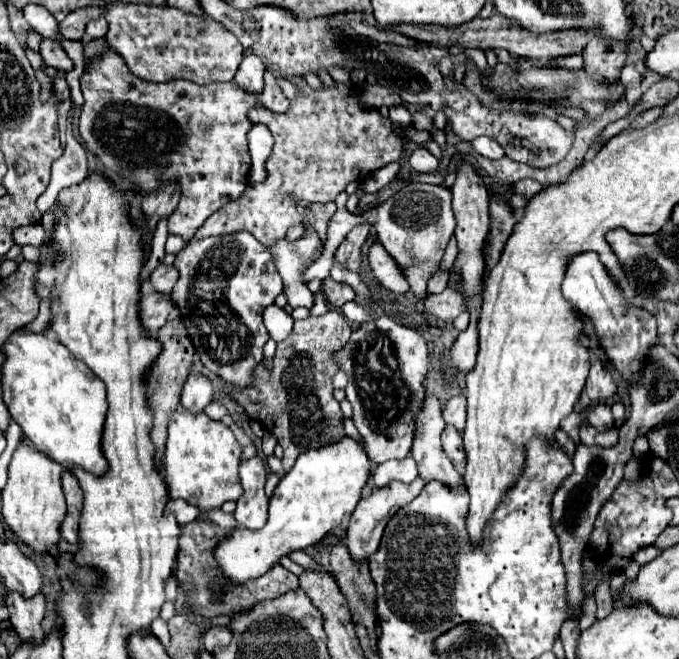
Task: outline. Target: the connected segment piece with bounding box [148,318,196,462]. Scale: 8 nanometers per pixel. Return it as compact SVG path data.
M180 318L168 322L162 326L162 330L158 330L156 338L160 340L160 344L164 346L162 348L162 354L158 356L156 364L150 368L148 372L148 404L154 412L154 426L152 426L152 442L156 446L156 460L162 462L162 456L164 456L164 442L166 442L166 434L168 434L168 420L170 420L170 414L178 408L180 404L180 392L182 392L182 382L186 380L186 374L190 372L192 368L192 362L194 362L194 344L182 324Z

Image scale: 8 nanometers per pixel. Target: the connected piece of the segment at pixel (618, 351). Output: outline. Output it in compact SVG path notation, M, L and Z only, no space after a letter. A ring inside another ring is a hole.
M586 252L570 260L566 278L562 282L562 294L566 300L578 306L578 310L586 318L592 320L600 346L606 350L614 368L622 372L626 382L634 384L638 380L646 352L658 342L656 318L644 308L632 308L626 304L622 288L608 276L606 268L602 266L602 262L594 252Z

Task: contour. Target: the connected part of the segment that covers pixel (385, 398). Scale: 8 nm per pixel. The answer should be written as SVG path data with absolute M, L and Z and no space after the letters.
M384 316L378 320L376 330L368 330L366 326L362 326L360 330L352 332L350 344L344 350L336 352L336 362L348 374L346 398L352 404L352 420L364 440L368 458L374 464L406 458L410 454L410 438L414 438L414 410L418 410L418 406L422 404L424 376L428 370L428 350L422 336L416 330L406 328Z

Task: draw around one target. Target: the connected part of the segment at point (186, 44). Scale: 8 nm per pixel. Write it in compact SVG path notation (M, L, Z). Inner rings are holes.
M110 2L104 18L110 24L106 44L112 52L120 54L128 70L146 82L190 80L194 84L228 82L234 78L242 62L242 46L220 22L204 16L194 16L170 6Z

